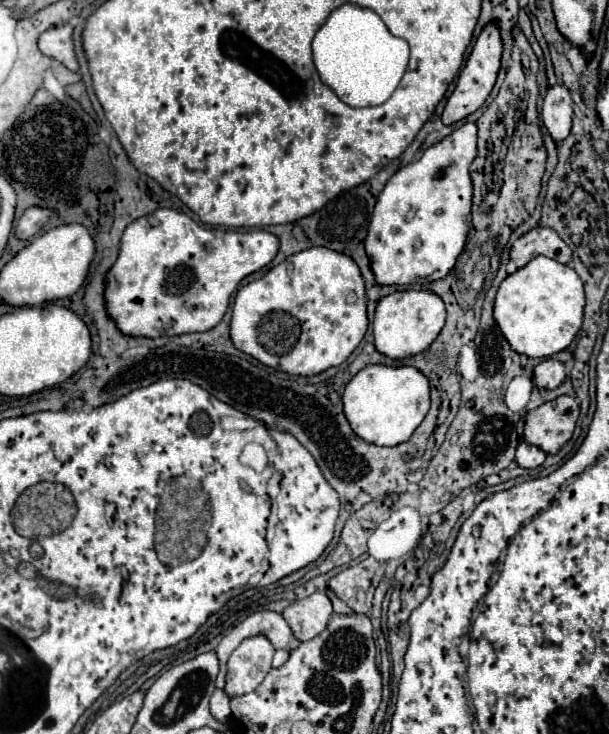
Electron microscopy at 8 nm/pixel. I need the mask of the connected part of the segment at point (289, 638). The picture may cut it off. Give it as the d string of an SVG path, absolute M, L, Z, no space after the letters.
M254 612L254 616L248 616L244 622L240 622L238 626L232 628L232 632L228 632L220 646L216 648L218 658L220 658L220 674L215 680L215 686L219 689L224 689L224 678L227 674L228 656L240 646L242 640L252 638L256 634L264 634L274 648L282 648L282 650L292 650L296 648L300 642L294 638L290 626L286 624L286 620L276 614L276 612Z

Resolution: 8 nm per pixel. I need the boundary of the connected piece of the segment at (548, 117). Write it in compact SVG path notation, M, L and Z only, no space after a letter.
M562 84L548 88L548 94L544 96L544 104L542 104L540 114L542 114L544 126L554 142L562 142L570 134L572 116L574 116L572 104L574 102L570 98L568 88L564 88Z

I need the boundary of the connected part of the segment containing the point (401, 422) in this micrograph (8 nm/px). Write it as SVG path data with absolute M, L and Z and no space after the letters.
M374 364L362 368L346 384L342 402L356 436L378 446L398 446L412 436L430 410L430 382L414 366Z

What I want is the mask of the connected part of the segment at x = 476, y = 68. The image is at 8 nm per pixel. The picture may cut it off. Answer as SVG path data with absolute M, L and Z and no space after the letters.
M490 24L482 30L482 34L478 36L474 48L472 48L472 54L466 62L466 66L462 68L460 76L458 76L458 82L456 82L456 88L454 92L450 94L448 102L446 102L446 108L442 112L442 124L454 124L462 118L466 118L468 114L476 112L488 98L494 82L496 82L496 76L498 76L498 70L500 70L500 56L502 56L502 40L500 40L500 34L498 34L498 28L496 24Z

